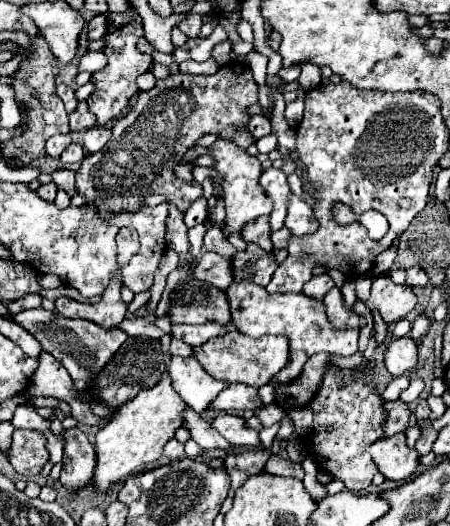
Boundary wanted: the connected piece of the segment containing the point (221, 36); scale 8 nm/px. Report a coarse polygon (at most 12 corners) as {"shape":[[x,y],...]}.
{"shape":[[218,24],[206,38],[189,39],[172,55],[156,51],[144,37],[141,52],[168,67],[188,59],[204,62],[228,34]]}

